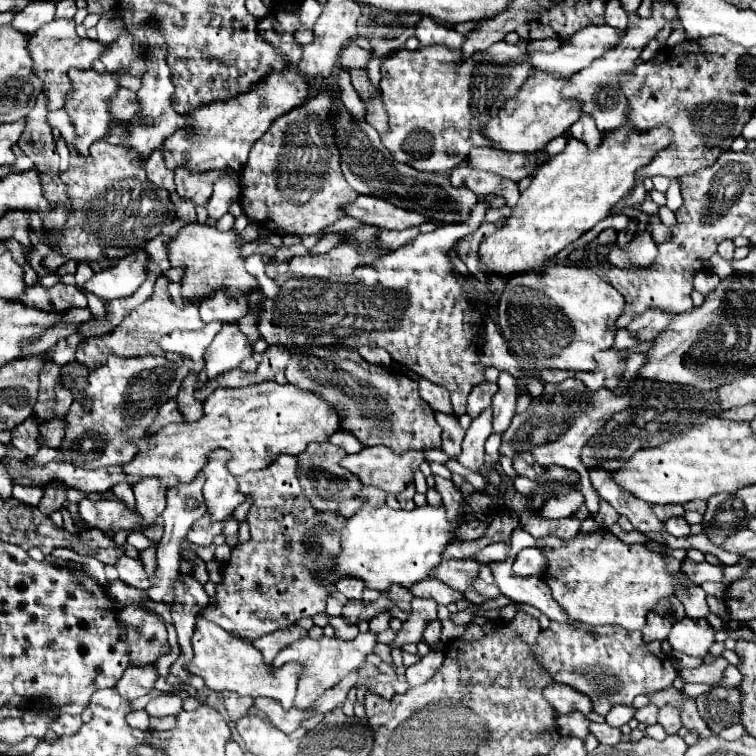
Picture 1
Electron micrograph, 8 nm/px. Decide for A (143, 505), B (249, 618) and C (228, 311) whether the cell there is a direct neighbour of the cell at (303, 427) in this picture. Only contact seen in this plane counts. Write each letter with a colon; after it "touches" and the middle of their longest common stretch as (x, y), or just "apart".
A: touches (148, 477)
B: touches (269, 464)
C: apart

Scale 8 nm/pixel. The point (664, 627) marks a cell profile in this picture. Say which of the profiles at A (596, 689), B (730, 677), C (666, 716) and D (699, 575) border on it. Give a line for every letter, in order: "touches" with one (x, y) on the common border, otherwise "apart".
A: touches (649, 641)
B: apart
C: apart
D: apart

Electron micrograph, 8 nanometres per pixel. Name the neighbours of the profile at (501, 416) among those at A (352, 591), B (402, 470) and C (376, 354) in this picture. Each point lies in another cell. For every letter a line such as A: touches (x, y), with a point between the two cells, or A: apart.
A: apart
B: apart
C: apart

